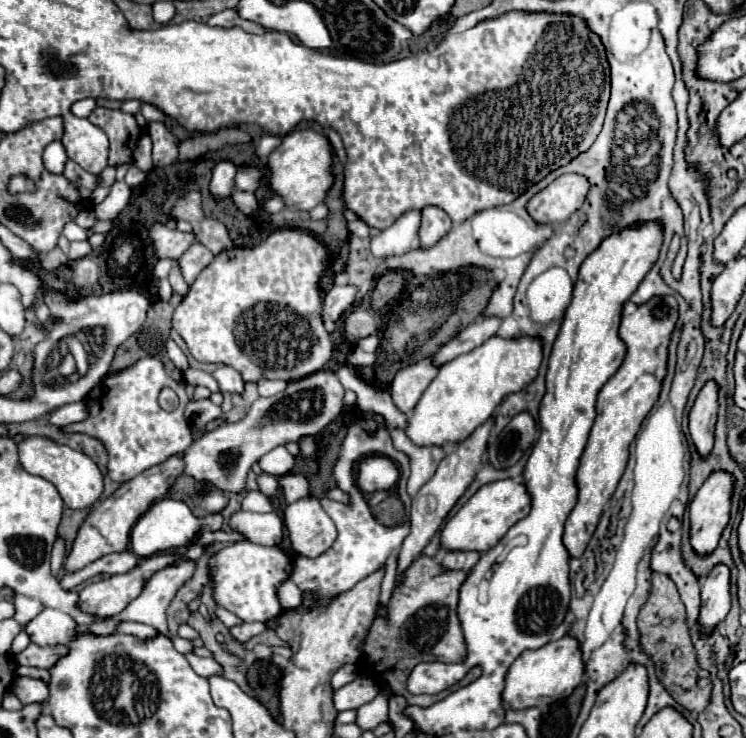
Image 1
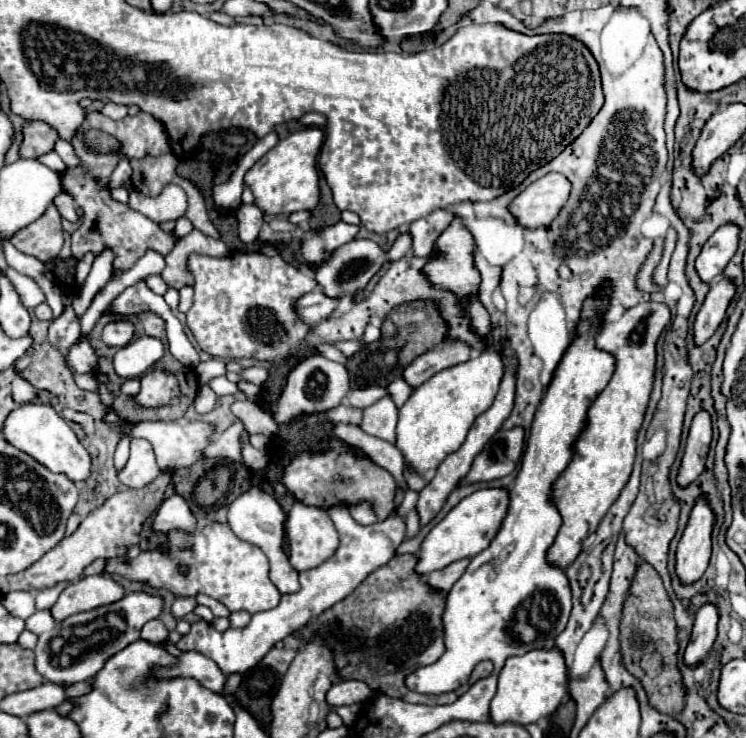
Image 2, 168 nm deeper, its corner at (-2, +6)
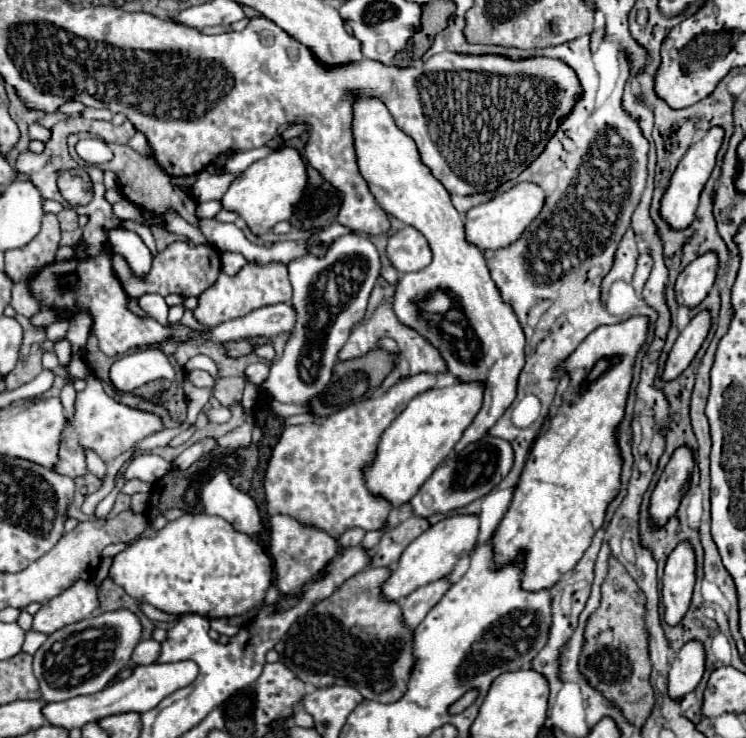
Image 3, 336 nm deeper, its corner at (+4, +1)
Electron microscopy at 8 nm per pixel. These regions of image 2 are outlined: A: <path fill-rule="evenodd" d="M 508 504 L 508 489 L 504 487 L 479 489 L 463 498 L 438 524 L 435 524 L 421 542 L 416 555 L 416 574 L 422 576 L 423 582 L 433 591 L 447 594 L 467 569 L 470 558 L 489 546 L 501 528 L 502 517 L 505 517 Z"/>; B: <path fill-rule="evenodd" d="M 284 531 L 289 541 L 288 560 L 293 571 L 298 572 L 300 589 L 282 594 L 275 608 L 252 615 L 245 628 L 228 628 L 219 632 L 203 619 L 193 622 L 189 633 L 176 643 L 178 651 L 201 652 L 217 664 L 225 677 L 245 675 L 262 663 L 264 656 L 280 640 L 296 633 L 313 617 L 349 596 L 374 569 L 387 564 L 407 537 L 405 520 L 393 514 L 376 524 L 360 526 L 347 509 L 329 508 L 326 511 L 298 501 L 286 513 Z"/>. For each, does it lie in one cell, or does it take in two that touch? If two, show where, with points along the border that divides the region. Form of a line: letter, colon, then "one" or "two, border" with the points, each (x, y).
A: two, border (469, 559), (466, 557), (457, 559), (441, 569), (430, 571), (422, 577)
B: two, border (328, 511), (328, 516), (339, 534), (339, 542), (336, 549), (320, 564), (298, 573)

